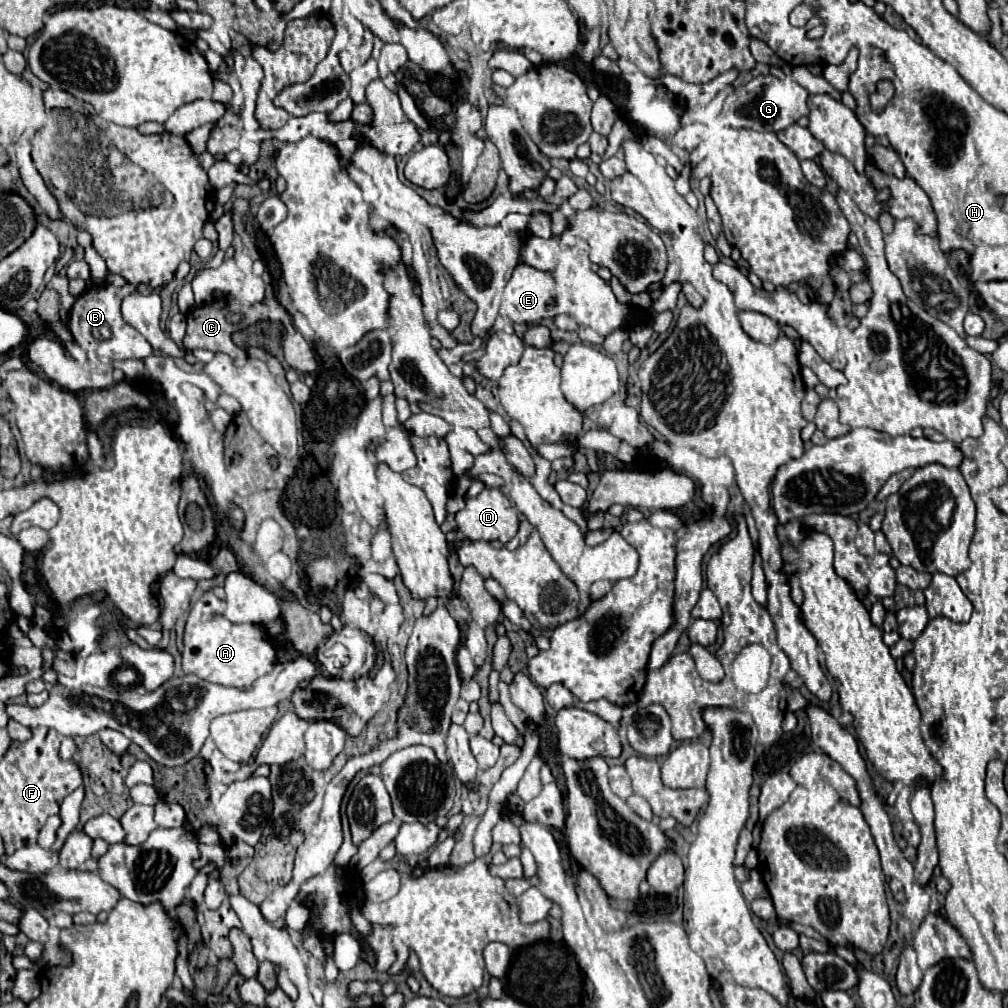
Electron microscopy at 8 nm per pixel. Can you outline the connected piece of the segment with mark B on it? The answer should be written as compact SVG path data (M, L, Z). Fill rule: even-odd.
M108 283L108 285L92 285L92 289L88 289L80 297L76 297L76 303L70 309L68 327L70 327L76 343L86 351L88 359L106 357L106 359L124 361L124 359L144 359L144 357L152 355L150 343L132 325L128 325L120 313L122 297L126 297L128 293L134 293L134 291L136 291L134 285L114 287Z

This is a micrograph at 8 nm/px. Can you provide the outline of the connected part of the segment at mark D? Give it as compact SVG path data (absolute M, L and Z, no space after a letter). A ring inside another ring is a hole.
M484 489L476 497L466 497L466 507L456 513L458 529L466 539L510 541L518 533L518 511L500 489Z

